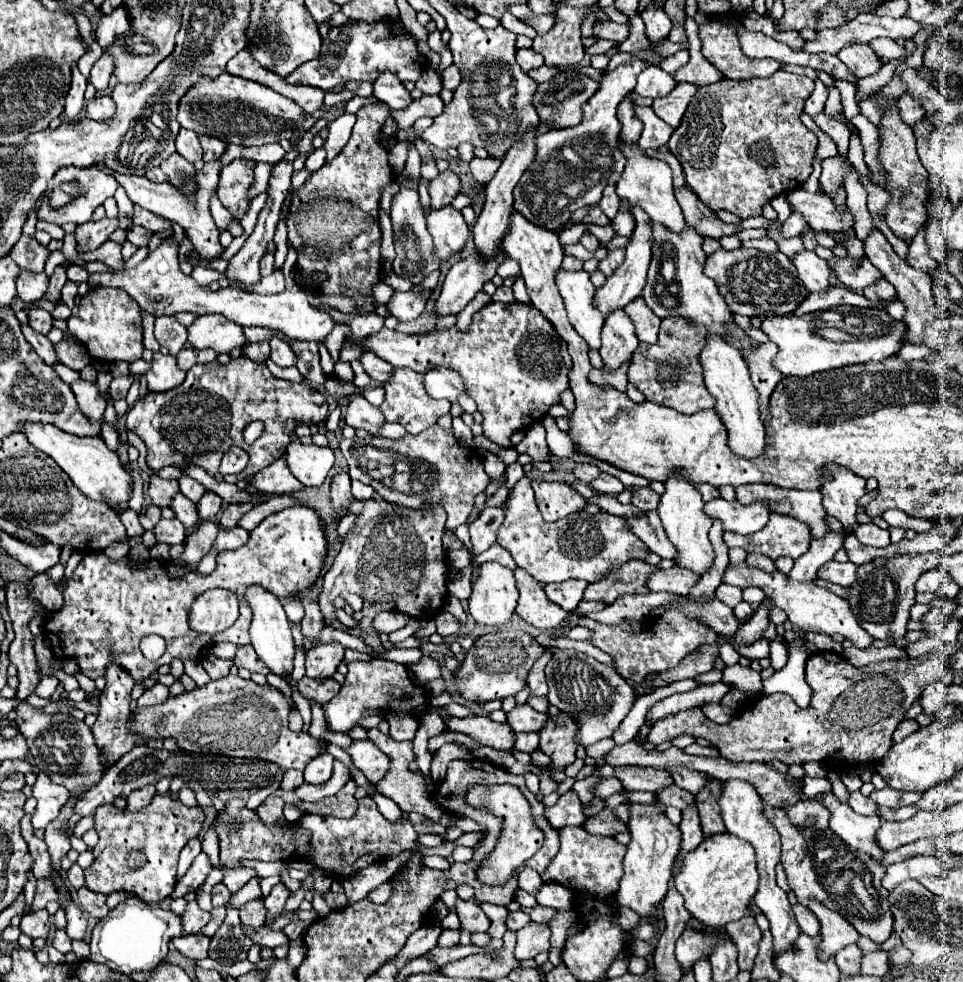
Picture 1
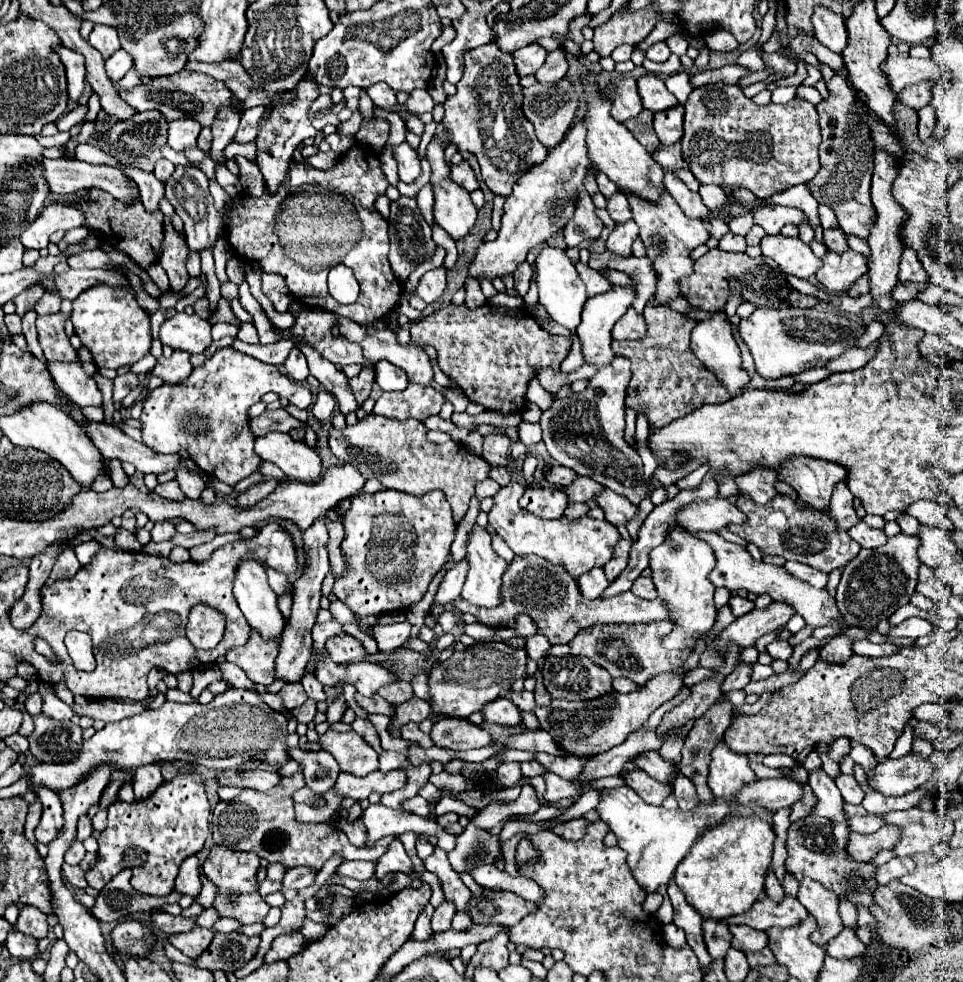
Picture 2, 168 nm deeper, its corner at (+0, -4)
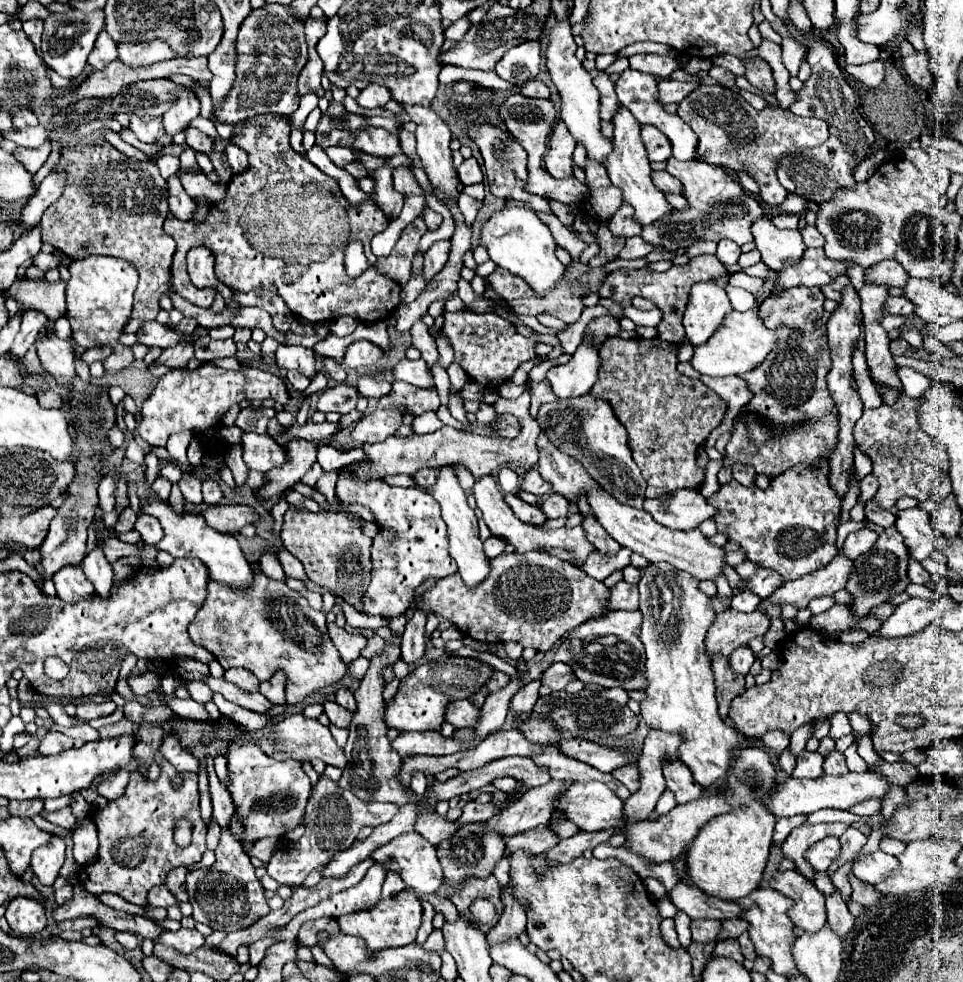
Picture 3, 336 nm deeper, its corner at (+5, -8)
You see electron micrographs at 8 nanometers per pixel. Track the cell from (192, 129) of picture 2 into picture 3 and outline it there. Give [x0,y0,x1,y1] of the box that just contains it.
[164,87,200,135]

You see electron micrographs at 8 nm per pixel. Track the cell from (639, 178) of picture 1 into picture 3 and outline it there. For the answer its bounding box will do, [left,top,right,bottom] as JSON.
[546,21,612,163]

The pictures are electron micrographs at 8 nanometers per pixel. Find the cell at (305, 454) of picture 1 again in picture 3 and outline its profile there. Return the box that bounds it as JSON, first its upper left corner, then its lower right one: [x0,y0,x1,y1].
[240,433,286,473]

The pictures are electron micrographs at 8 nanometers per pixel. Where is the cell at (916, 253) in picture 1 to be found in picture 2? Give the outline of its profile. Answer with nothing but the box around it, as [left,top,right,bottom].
[899,247,927,283]

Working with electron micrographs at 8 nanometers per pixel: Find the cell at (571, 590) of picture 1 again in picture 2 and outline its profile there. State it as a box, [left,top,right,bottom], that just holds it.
[577,567,609,601]

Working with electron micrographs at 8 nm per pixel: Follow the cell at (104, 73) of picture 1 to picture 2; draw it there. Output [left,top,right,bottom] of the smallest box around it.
[105,49,131,81]

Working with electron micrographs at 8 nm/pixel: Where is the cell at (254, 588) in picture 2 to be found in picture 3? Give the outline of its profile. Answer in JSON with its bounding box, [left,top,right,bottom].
[140,497,252,591]

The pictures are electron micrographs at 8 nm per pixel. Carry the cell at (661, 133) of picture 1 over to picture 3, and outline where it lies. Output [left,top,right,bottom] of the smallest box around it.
[640,157,764,251]

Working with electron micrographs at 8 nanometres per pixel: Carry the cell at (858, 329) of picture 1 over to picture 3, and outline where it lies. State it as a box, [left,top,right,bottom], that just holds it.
[690,311,800,375]

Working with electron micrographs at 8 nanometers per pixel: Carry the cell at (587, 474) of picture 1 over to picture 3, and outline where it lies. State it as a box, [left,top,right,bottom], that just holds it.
[520,469,550,495]

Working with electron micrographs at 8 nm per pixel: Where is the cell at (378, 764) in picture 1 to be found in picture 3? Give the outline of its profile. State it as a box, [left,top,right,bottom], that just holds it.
[256,713,346,769]

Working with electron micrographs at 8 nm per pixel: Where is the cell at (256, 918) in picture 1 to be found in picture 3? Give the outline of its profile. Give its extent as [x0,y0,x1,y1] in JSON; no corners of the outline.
[186,771,270,933]

